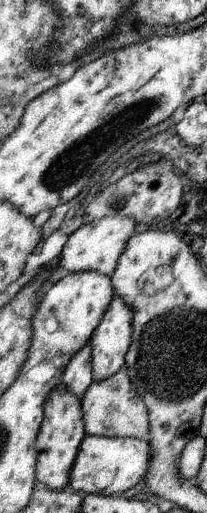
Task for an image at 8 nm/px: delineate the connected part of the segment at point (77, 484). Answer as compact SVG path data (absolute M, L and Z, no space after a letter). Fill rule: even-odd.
M87 436L72 471L71 487L77 492L115 495L137 487L146 479L152 462L152 447L149 440L107 436Z

